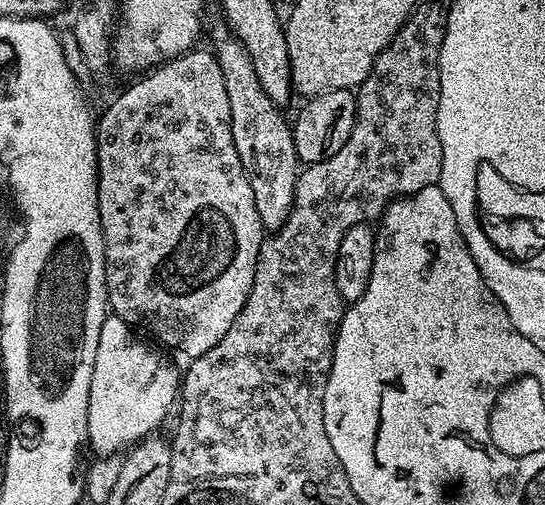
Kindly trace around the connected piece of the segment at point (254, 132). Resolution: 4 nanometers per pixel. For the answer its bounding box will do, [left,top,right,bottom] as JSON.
[214,29,302,232]

